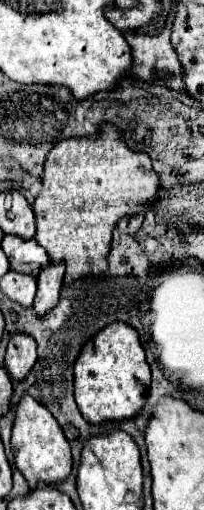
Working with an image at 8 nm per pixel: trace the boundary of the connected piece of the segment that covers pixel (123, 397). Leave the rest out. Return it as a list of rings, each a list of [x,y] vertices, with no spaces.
[[[112,323],[94,335],[74,363],[74,397],[82,417],[90,425],[104,421],[134,419],[146,403],[150,389],[150,367],[144,357],[138,333],[124,323]]]

